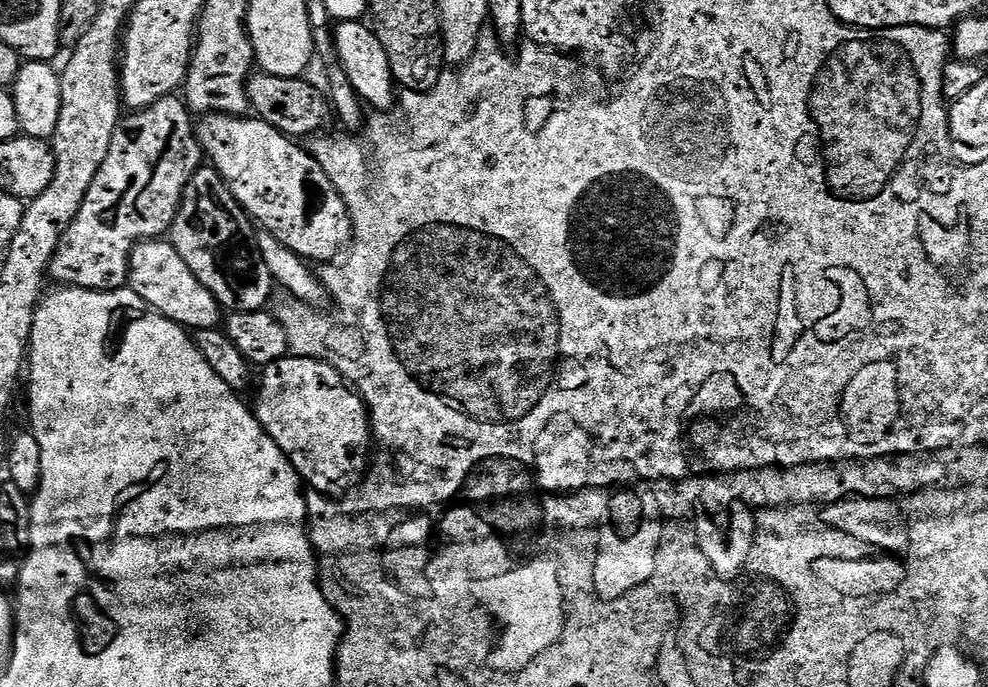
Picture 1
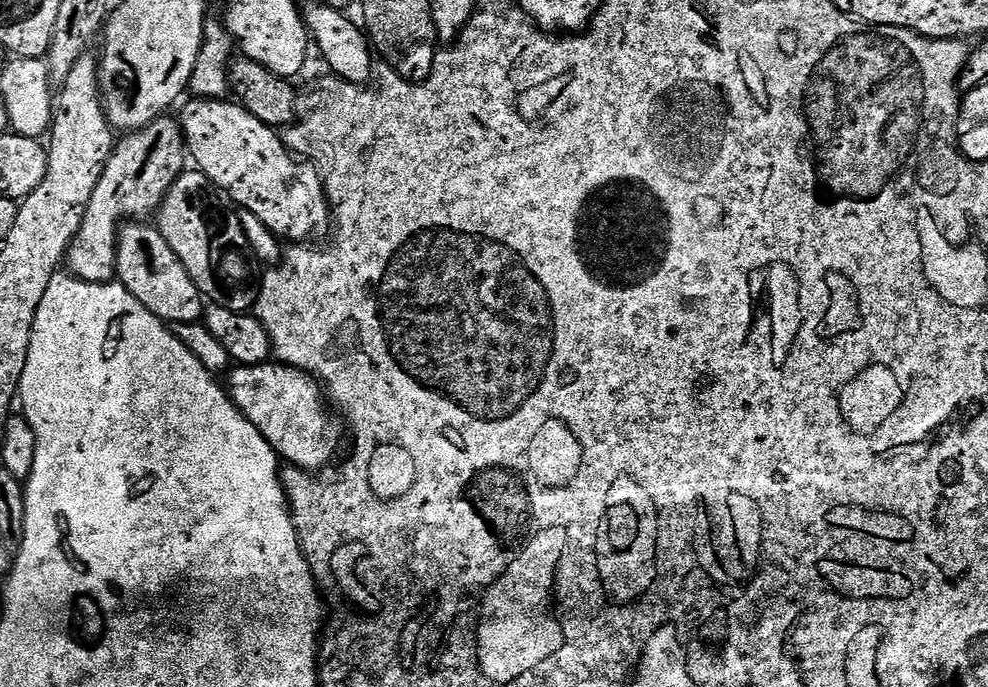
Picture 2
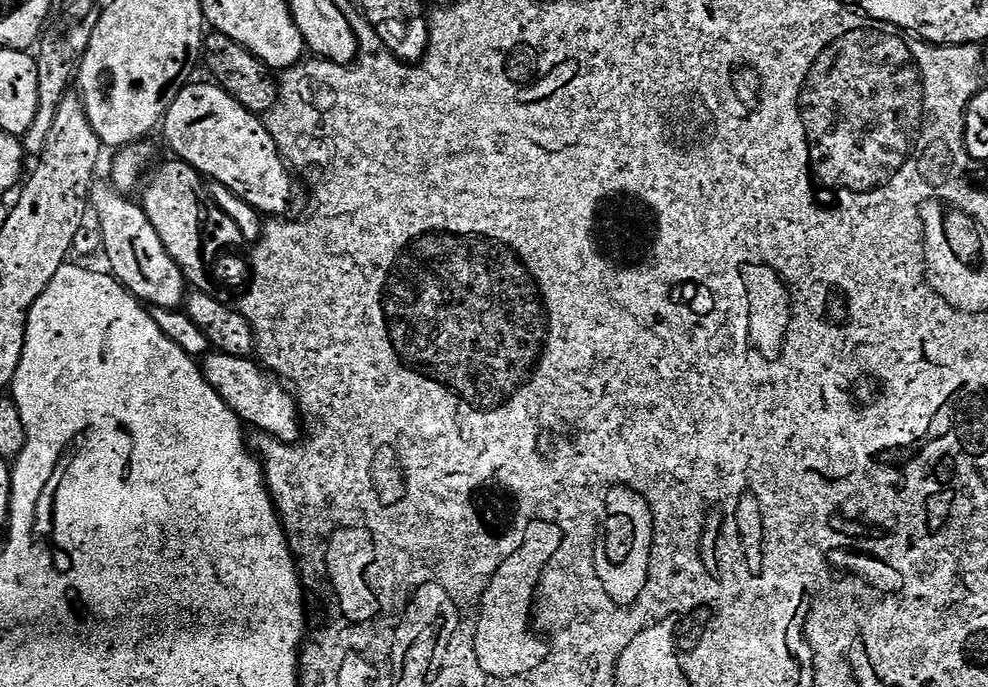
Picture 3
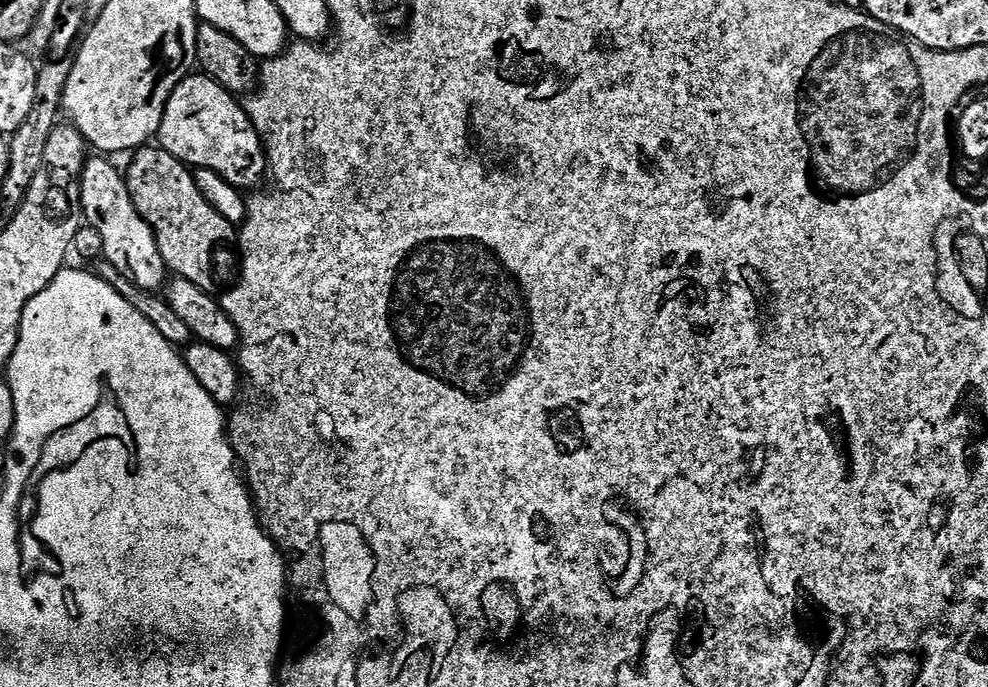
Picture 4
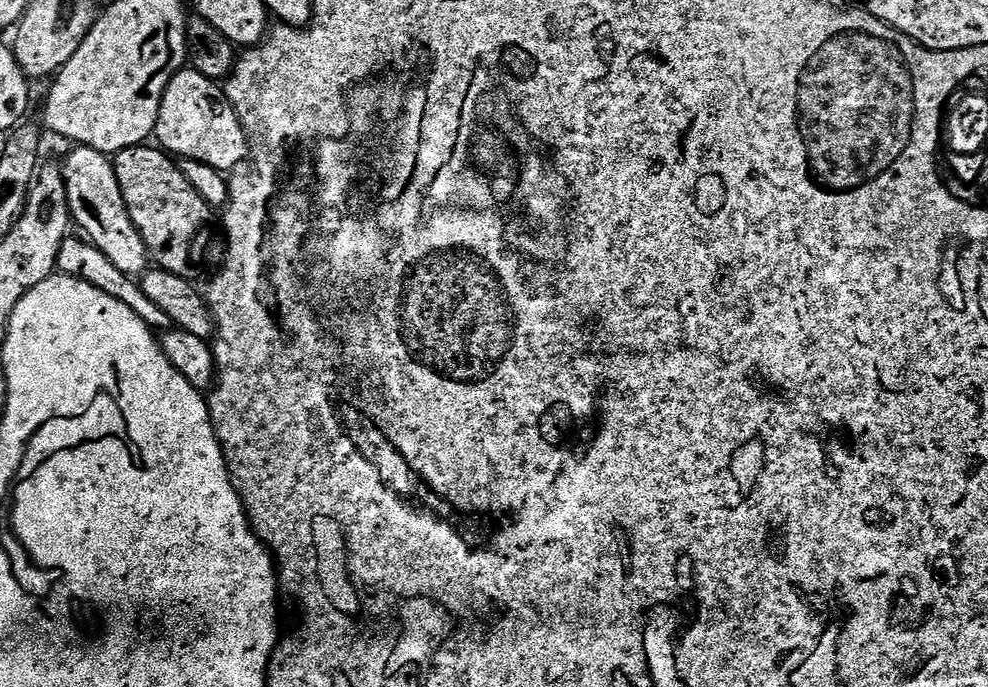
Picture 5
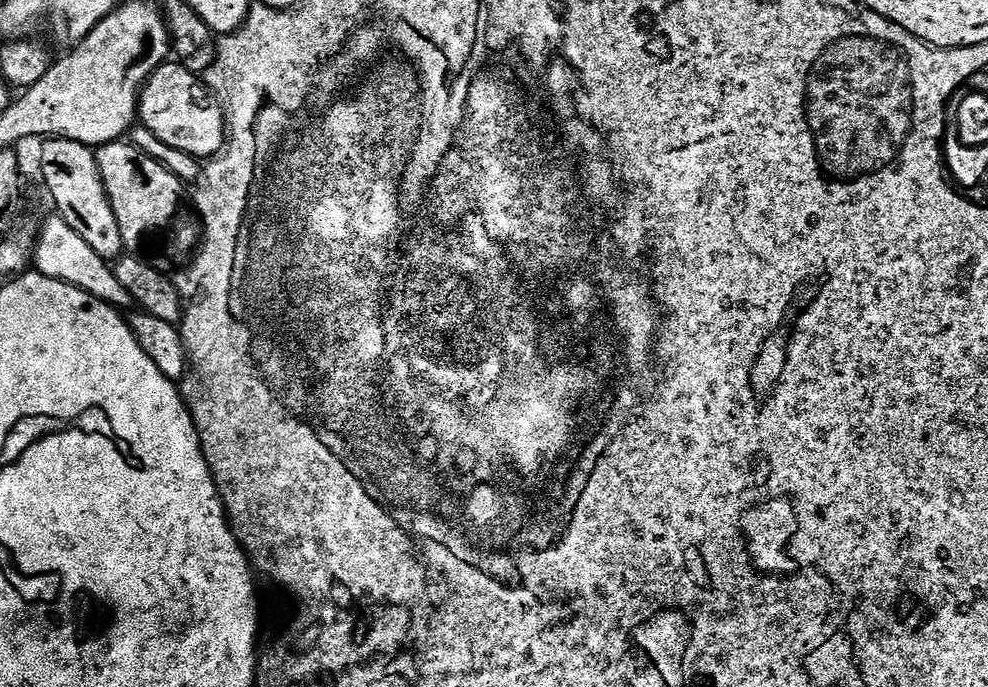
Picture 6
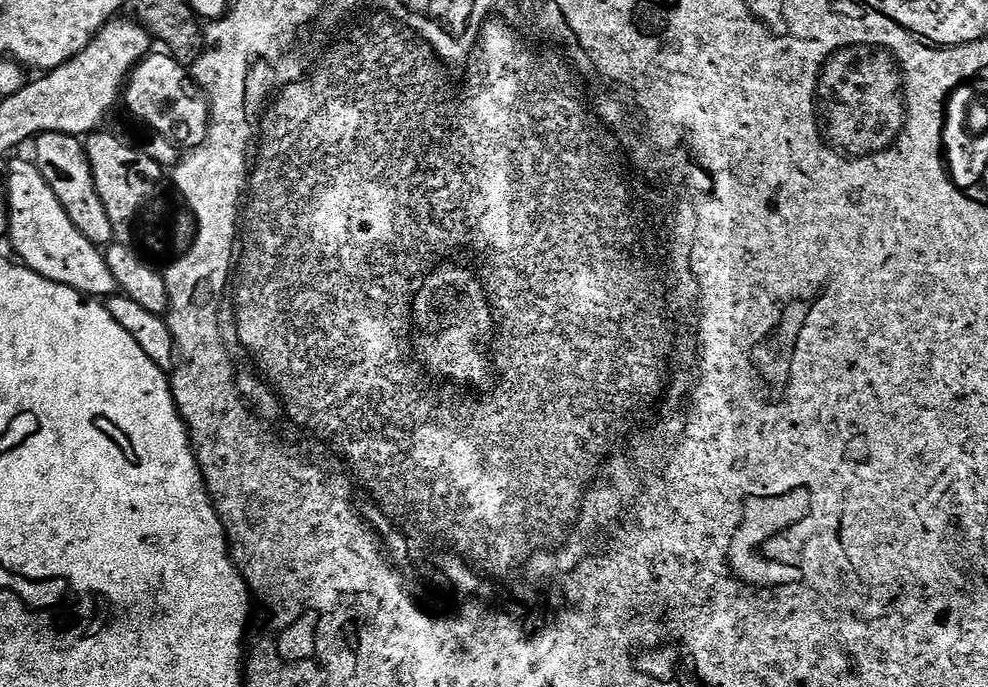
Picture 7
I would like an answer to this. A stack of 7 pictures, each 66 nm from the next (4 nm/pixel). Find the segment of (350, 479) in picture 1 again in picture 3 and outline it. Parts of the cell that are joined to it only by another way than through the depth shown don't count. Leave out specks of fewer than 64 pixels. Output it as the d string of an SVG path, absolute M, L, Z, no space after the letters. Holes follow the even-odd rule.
M215 350L209 351L208 355L203 357L202 367L206 382L210 382L210 386L214 386L218 398L222 398L226 402L226 406L230 406L230 410L234 410L234 414L239 416L245 425L251 426L253 424L254 427L260 428L256 430L259 430L263 435L274 437L281 444L295 444L301 439L302 417L300 409L296 403L295 395L285 387L279 376L265 370L255 359L247 356L231 356Z

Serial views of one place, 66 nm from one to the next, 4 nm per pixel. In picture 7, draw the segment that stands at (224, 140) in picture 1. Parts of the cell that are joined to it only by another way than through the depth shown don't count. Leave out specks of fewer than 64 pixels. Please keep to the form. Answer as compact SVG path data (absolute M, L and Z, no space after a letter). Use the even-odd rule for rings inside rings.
M153 51L136 65L128 78L122 100L142 123L149 124L152 132L162 134L181 149L197 148L208 136L210 109L200 85L192 79L185 65L163 51Z

